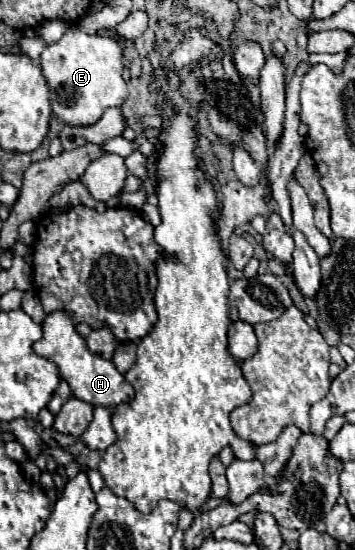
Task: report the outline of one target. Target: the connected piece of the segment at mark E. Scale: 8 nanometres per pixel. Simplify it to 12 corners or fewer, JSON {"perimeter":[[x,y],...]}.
{"perimeter":[[67,29],[41,53],[55,117],[99,121],[129,93],[115,39]]}

